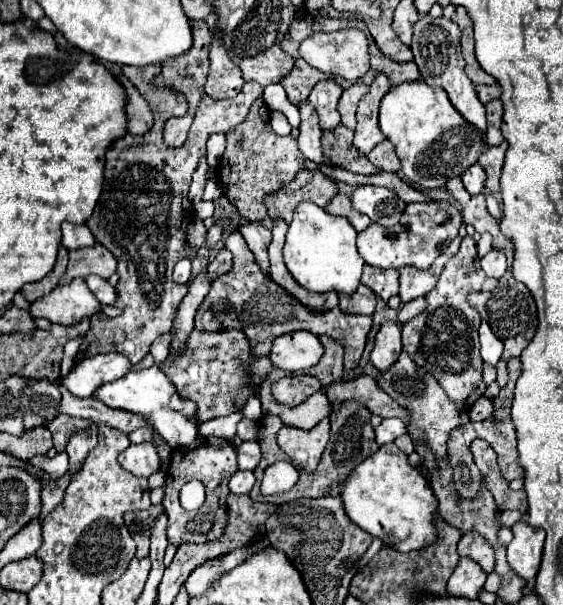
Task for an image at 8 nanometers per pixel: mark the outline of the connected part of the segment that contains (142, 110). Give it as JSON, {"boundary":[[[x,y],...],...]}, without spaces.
{"boundary":[[[106,65],[106,69],[118,77],[120,85],[124,85],[126,91],[126,117],[128,117],[128,131],[132,135],[146,133],[152,127],[152,111],[146,103],[146,99],[138,93],[138,89],[122,75],[122,69],[118,65]]]}

